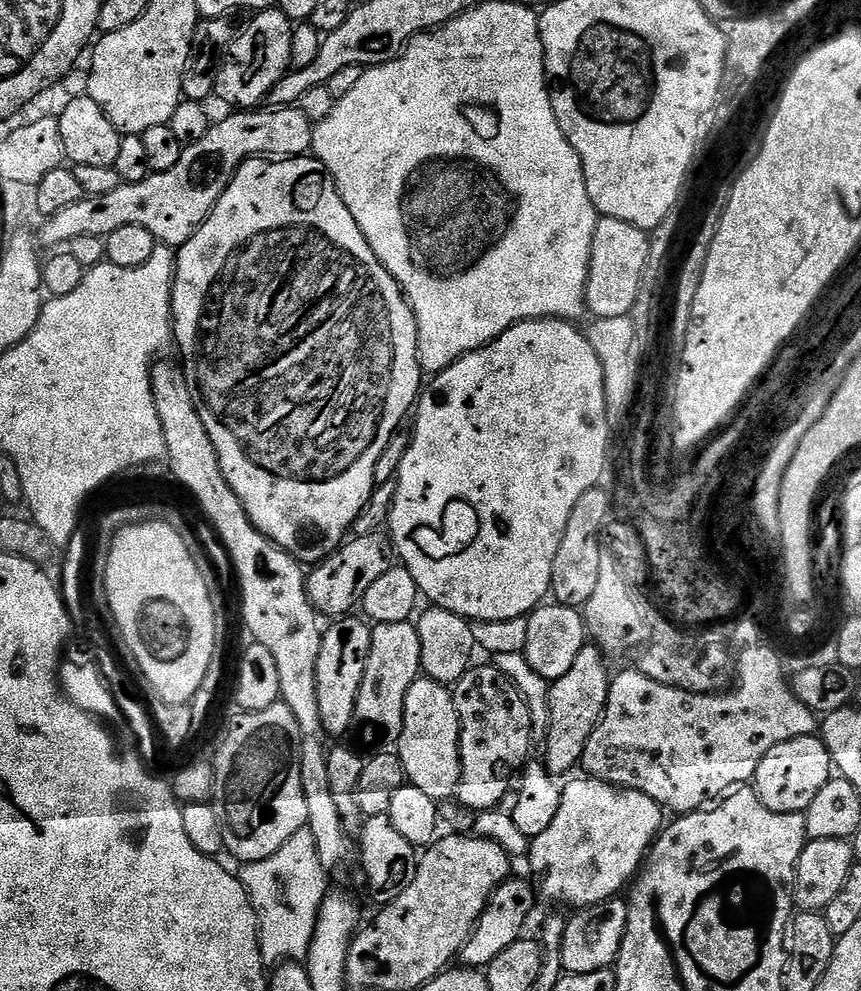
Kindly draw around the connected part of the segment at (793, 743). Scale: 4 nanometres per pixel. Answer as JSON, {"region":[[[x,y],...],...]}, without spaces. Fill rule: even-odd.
{"region":[[[814,735],[806,738],[794,738],[790,742],[782,742],[778,746],[774,746],[774,750],[770,750],[770,754],[766,754],[766,758],[762,758],[758,762],[754,787],[762,806],[766,806],[775,812],[804,813],[810,806],[810,802],[814,802],[818,790],[822,790],[822,786],[826,786],[826,782],[833,779],[833,776],[832,755],[828,753],[828,748],[823,739],[819,735]]]}

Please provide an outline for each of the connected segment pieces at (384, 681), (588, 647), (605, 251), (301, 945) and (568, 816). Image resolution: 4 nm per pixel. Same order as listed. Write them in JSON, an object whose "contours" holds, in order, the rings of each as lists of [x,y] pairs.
{"contours":[[[[386,622],[373,627],[370,638],[370,658],[366,658],[366,674],[362,674],[362,686],[358,690],[356,720],[365,720],[368,724],[380,728],[380,736],[385,745],[399,745],[406,694],[410,686],[421,675],[422,642],[412,622]]],[[[586,644],[569,673],[553,681],[549,687],[550,724],[544,743],[544,765],[554,776],[561,776],[579,765],[593,730],[600,724],[608,701],[610,671],[607,663],[609,661],[596,645]]],[[[609,216],[597,219],[584,299],[587,311],[593,312],[593,317],[624,317],[631,313],[636,305],[637,294],[640,293],[649,254],[649,233],[645,229]]],[[[305,826],[278,850],[278,854],[243,865],[238,875],[260,918],[260,953],[265,965],[307,961],[320,907],[330,891],[330,876],[318,858],[314,834]]],[[[581,779],[563,785],[558,814],[542,834],[530,840],[526,855],[527,862],[532,863],[535,891],[553,900],[553,905],[569,904],[572,910],[619,897],[639,873],[666,817],[665,809],[654,798],[638,790]]]]}

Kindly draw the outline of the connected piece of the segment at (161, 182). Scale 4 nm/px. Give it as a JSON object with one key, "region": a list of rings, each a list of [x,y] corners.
{"region":[[[260,106],[255,110],[233,111],[226,122],[211,125],[200,141],[187,145],[182,158],[170,170],[154,172],[142,182],[121,182],[118,190],[110,190],[110,194],[85,196],[74,202],[74,206],[58,210],[58,214],[43,221],[39,239],[64,246],[74,238],[82,238],[82,234],[106,238],[121,226],[143,226],[161,245],[178,250],[200,229],[244,161],[311,153],[313,127],[313,121],[302,114],[299,106]]]}

